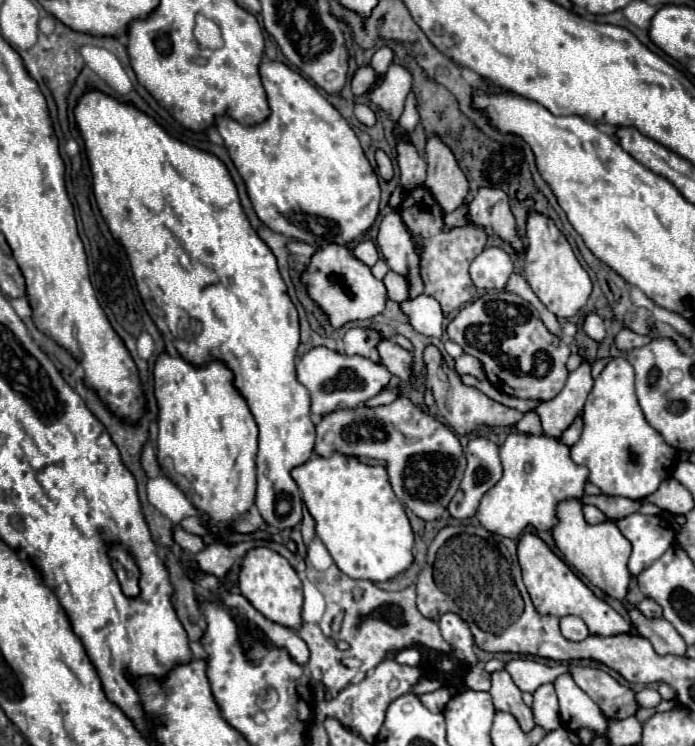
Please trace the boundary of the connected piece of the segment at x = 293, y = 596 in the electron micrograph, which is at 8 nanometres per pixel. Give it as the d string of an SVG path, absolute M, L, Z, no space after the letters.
M255 548L247 552L239 570L239 590L241 594L271 622L277 622L285 628L301 628L301 608L303 608L303 588L297 572L291 564L277 552L269 548Z

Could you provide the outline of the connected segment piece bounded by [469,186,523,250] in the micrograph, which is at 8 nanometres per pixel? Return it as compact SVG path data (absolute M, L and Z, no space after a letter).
M479 188L473 202L469 204L471 222L477 226L489 226L493 232L521 250L521 240L515 232L515 218L509 208L509 196L497 188Z

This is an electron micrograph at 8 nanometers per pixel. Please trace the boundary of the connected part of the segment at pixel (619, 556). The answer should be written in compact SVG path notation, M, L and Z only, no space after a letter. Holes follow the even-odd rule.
M581 496L581 498L569 498L557 504L555 518L557 524L551 528L553 540L559 548L559 552L565 556L565 560L577 568L593 586L601 588L605 594L617 600L625 600L628 586L631 582L631 574L628 570L629 554L631 554L631 542L621 534L617 522L639 512L641 502L629 500L623 496ZM593 504L605 514L605 522L601 524L589 524L583 516L583 506Z

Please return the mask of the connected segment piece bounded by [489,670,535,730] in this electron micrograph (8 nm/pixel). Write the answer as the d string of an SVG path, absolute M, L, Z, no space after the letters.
M499 670L499 672L491 674L489 694L493 696L495 710L503 710L503 712L509 712L509 714L517 716L523 730L531 730L535 726L531 708L523 704L521 690L515 686L515 682L511 680L511 676L505 670Z

